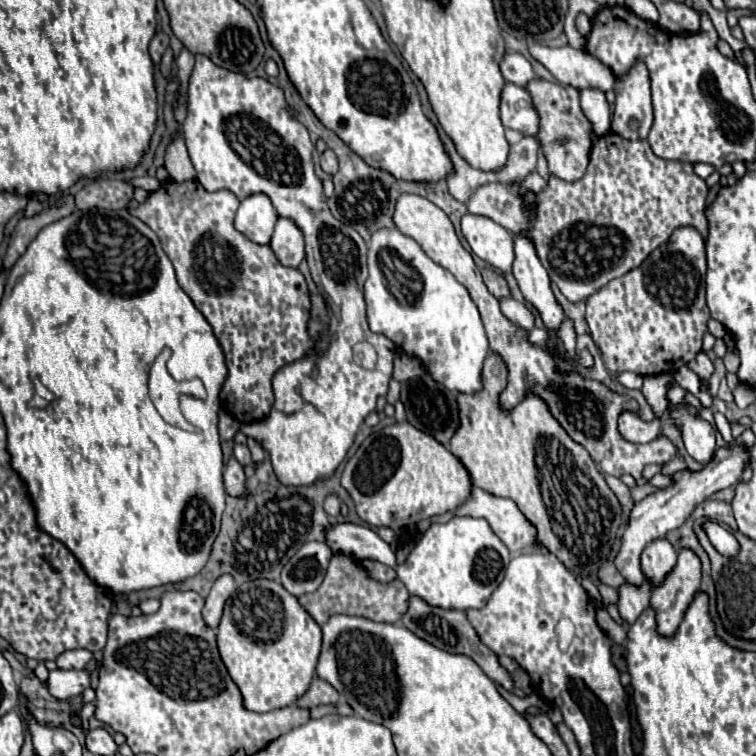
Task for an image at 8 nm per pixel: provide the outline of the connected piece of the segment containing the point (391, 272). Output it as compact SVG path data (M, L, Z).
M381 229L371 235L365 301L371 331L389 337L397 345L397 351L419 357L435 381L443 383L455 393L481 391L481 367L489 355L489 341L475 303L471 301L467 289L445 267L429 259L423 249L399 229Z

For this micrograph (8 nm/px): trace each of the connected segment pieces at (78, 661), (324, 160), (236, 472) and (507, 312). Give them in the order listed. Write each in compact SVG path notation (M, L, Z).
M73 649L73 651L65 651L63 655L59 655L57 659L57 667L59 669L83 669L89 659L93 657L93 653L85 651L85 649Z
M325 149L321 153L321 169L325 173L329 173L329 175L333 175L337 171L337 157L335 157L335 153L331 149Z
M231 457L225 465L225 471L223 471L223 479L225 479L225 489L229 495L233 497L241 497L245 493L245 473L243 473L243 467L237 463L235 457Z
M505 297L499 299L501 305L501 313L515 325L523 327L523 329L533 329L533 313L519 301L515 301L513 297Z

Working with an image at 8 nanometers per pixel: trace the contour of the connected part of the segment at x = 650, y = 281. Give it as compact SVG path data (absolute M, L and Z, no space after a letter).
M677 227L677 231L673 231L673 235L669 237L667 243L663 243L661 247L657 247L643 263L641 267L625 273L619 279L613 279L611 283L607 283L605 287L601 287L595 295L597 297L589 297L587 299L587 323L591 329L591 337L595 341L595 345L599 347L601 355L603 355L603 363L611 373L621 373L621 371L633 371L637 375L657 375L657 373L675 373L681 365L687 365L699 351L701 351L701 343L703 343L703 335L707 331L707 321L709 321L709 309L705 303L705 271L707 271L707 261L705 261L705 239L699 235L699 231L695 227Z

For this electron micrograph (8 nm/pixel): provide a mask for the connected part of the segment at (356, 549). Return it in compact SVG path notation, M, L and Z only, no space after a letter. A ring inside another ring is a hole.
M335 523L325 529L325 543L333 553L351 555L353 559L375 559L383 565L395 567L395 555L391 547L367 525Z

